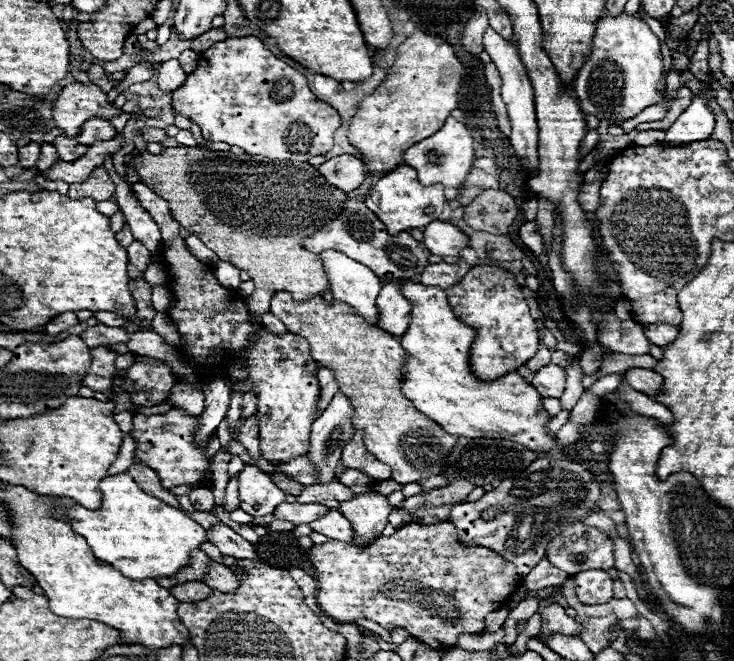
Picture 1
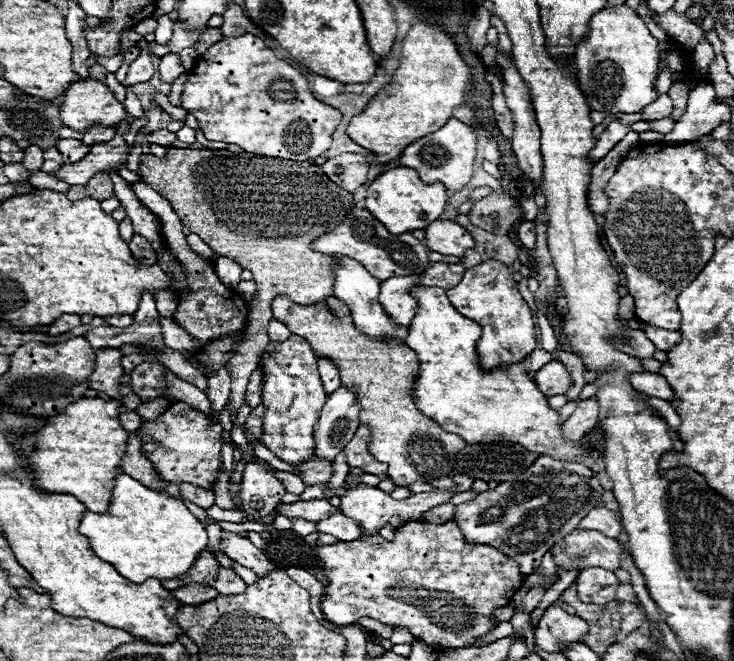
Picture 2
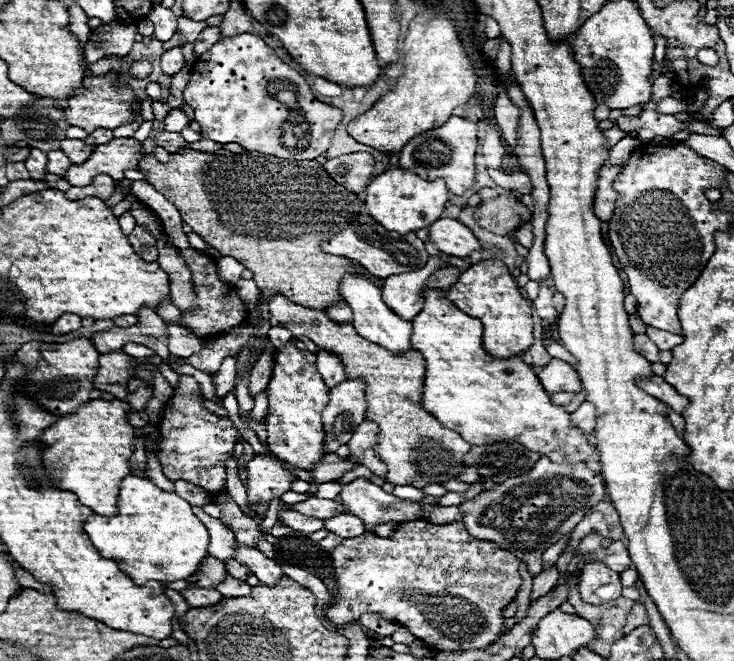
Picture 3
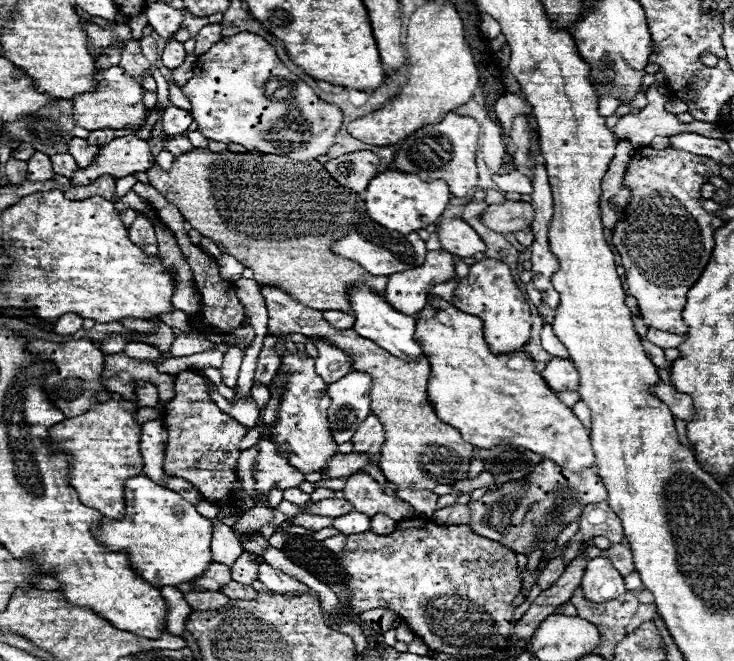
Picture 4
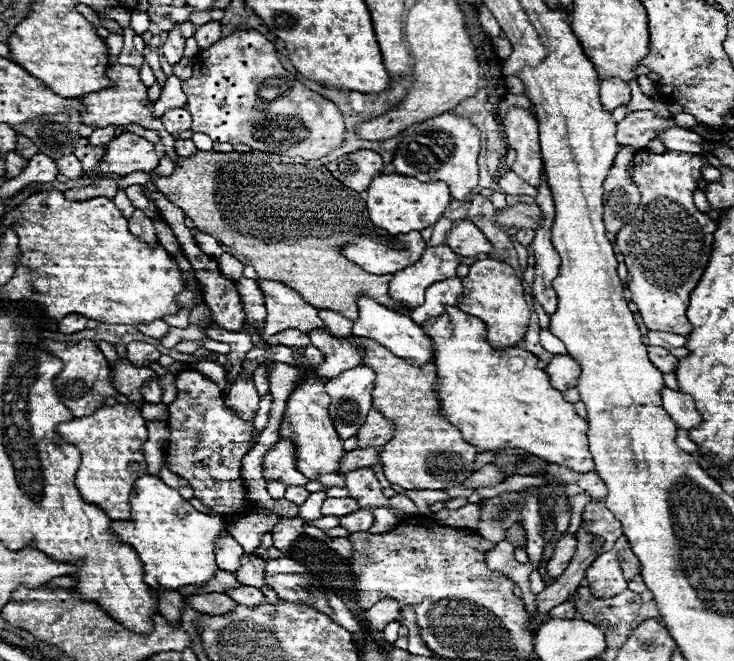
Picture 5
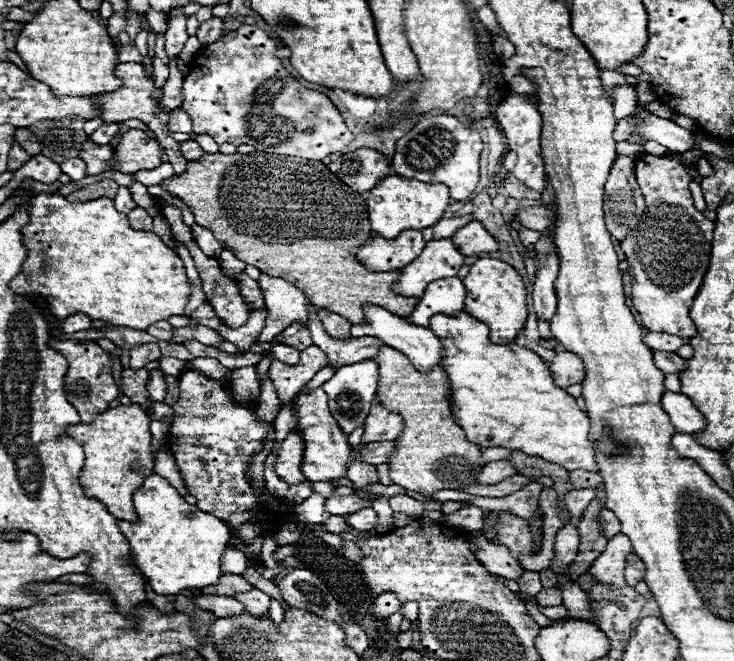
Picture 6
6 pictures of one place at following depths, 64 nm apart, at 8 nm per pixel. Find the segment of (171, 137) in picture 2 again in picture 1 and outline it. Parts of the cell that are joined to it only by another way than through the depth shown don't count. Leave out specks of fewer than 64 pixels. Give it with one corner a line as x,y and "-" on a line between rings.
142,128
140,134
146,142
164,142
168,138
168,134
162,128

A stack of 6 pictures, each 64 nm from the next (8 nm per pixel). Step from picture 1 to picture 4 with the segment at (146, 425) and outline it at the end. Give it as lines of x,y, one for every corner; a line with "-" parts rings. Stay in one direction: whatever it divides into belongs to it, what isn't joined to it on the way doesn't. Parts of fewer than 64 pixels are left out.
188,370
176,374
176,396
166,404
164,426
168,430
164,472
192,482
200,496
216,506
232,504
230,498
236,498
232,494
236,490
236,466
242,452
238,444
250,428
224,414
210,400
210,386
204,376

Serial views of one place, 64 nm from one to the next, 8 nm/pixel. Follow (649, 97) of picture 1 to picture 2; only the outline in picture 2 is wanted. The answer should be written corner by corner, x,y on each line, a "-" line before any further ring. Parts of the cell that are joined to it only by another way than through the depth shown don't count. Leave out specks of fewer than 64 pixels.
626,4
604,8
592,16
586,38
576,46
574,64
580,88
592,110
634,114
658,98
654,86
658,76
658,40
652,38
644,20

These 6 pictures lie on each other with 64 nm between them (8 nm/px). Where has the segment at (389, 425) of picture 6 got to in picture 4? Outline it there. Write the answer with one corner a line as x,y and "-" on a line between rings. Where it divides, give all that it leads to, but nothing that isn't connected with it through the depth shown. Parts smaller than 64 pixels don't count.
370,414
362,424
360,428
356,430
356,434
352,436
352,442
354,442
354,452
368,452
372,454
372,460
378,462
378,454
382,450
382,444
384,444
384,426
382,422
378,420
378,416

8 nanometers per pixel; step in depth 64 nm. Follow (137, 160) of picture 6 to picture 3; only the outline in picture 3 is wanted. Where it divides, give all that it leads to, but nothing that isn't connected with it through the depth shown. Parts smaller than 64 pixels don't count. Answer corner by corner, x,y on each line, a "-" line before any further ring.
114,138
110,140
108,144
102,144
102,146
96,146
92,156
88,158
86,164
82,166
72,166
68,172
66,172
66,180
76,186
76,184
90,184
98,174
108,174
112,176
114,180
122,180
124,178
124,172
126,170
138,170
138,164
140,160
144,160
146,152
144,152
144,146
134,140
134,138

